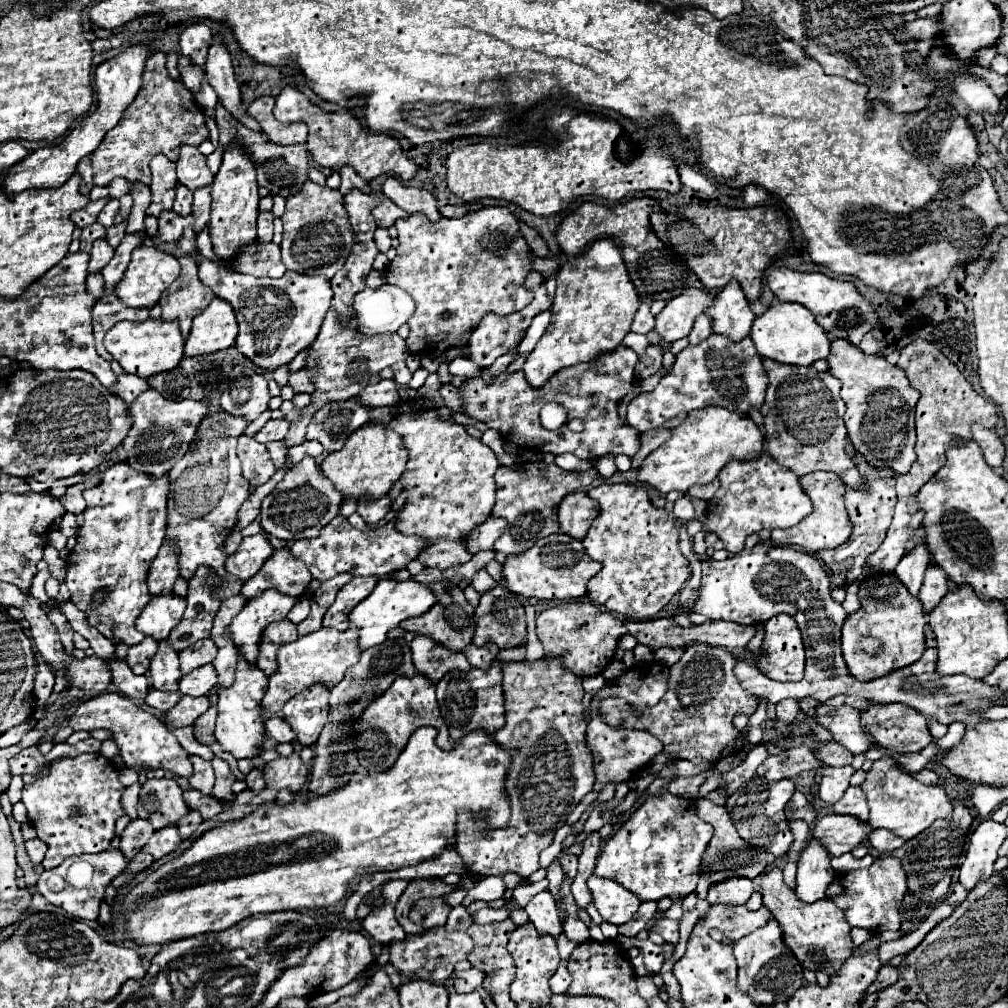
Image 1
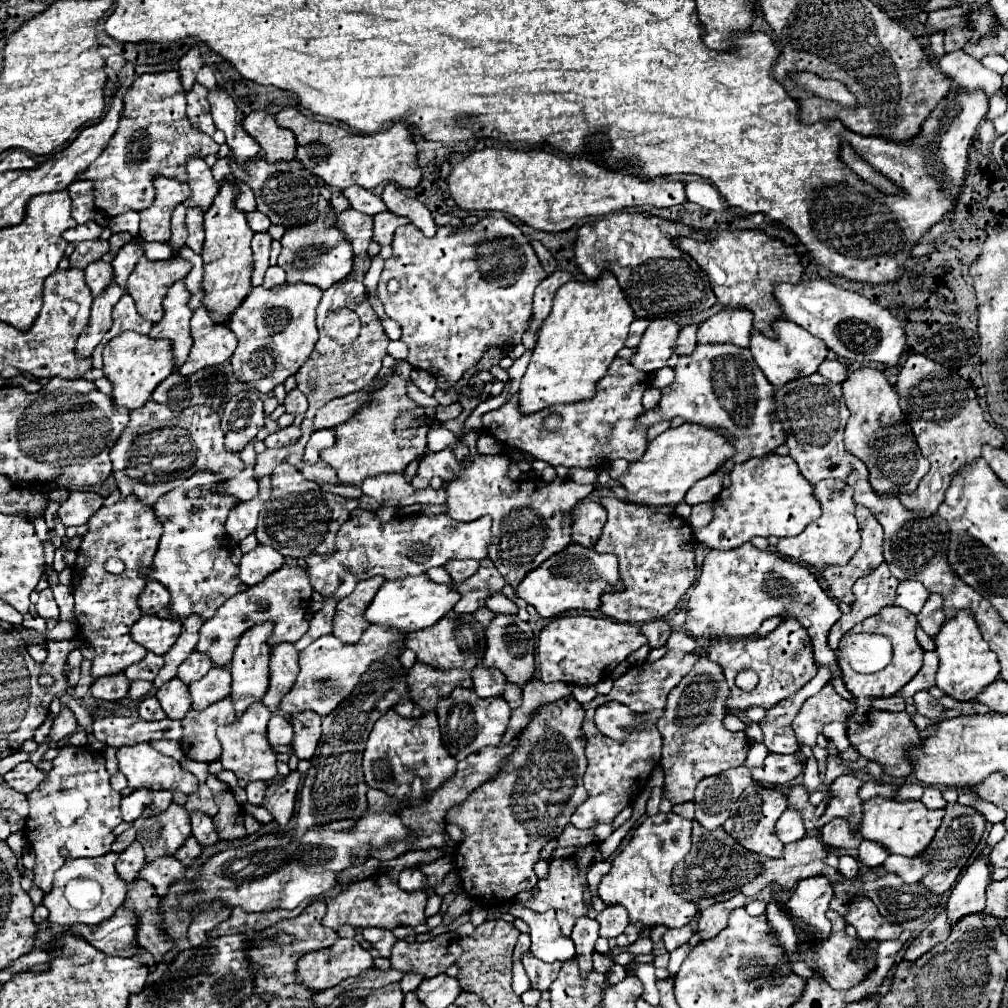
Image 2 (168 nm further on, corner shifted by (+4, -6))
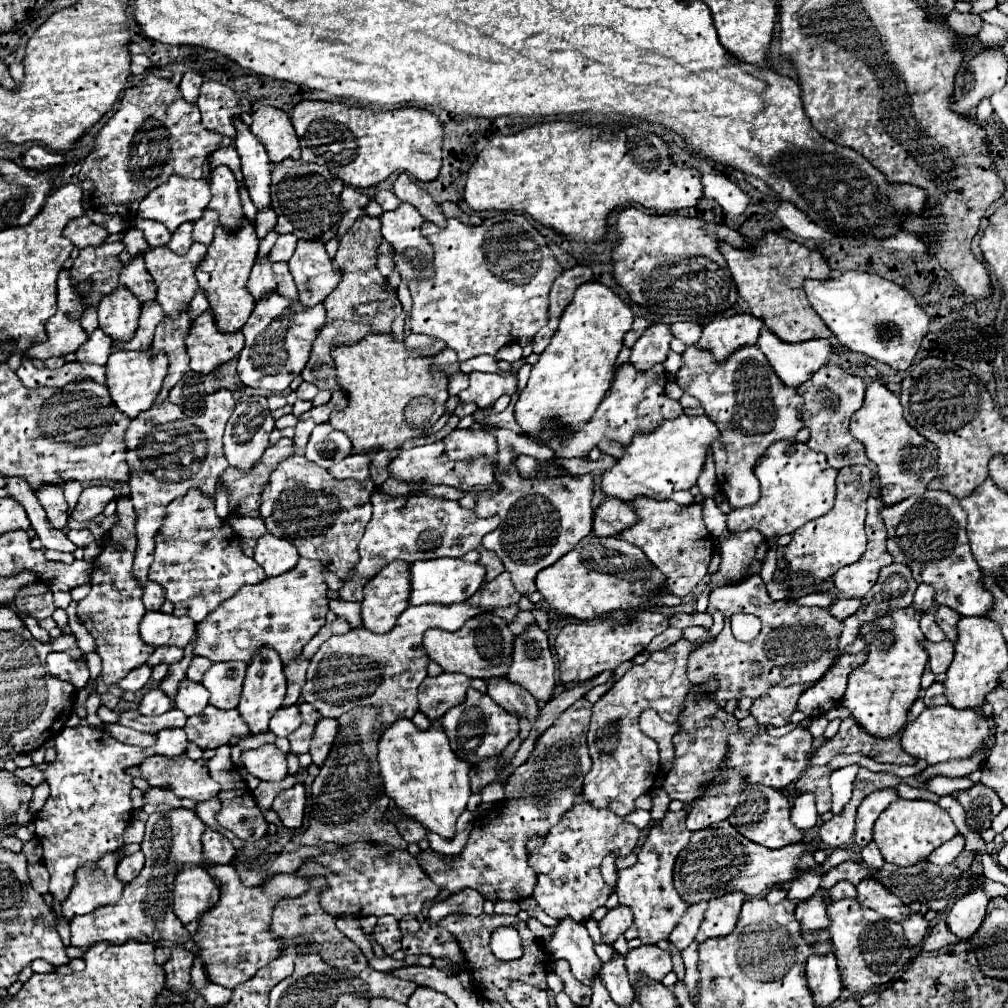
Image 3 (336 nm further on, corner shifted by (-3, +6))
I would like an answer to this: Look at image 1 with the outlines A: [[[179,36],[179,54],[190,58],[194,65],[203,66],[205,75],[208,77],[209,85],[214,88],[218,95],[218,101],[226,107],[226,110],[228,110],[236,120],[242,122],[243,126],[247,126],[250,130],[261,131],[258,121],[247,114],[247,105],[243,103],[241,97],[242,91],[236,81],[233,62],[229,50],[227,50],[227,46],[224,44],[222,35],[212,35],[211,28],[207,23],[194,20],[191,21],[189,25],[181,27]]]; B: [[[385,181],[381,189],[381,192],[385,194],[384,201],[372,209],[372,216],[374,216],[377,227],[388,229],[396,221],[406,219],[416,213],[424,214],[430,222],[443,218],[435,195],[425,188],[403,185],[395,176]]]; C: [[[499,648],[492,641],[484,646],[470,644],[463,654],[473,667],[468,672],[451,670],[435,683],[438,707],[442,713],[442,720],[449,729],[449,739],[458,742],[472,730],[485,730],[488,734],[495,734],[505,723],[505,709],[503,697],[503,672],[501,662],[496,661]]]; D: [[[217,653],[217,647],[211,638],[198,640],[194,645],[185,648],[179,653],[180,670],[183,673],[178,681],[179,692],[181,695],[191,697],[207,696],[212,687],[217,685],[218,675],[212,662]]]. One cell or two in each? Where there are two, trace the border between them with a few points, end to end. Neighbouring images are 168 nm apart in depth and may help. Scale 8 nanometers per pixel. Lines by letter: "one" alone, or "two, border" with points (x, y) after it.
A: two, border (213, 35), (207, 49), (204, 65)
B: two, border (385, 197), (389, 197), (410, 214)
C: two, border (495, 660), (487, 669), (473, 667)
D: two, border (211, 663), (200, 665), (183, 674)

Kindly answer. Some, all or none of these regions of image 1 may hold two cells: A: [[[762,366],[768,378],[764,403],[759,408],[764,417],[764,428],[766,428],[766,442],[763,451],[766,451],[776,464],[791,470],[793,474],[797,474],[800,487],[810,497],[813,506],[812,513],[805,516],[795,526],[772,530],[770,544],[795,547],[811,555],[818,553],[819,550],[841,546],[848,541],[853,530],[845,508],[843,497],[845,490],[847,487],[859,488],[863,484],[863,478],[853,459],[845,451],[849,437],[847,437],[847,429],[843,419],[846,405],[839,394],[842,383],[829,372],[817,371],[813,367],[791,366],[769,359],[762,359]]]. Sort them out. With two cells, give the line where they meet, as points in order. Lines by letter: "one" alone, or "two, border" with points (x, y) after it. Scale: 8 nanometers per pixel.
A: two, border (799, 477), (804, 473), (816, 470), (833, 471), (846, 487)

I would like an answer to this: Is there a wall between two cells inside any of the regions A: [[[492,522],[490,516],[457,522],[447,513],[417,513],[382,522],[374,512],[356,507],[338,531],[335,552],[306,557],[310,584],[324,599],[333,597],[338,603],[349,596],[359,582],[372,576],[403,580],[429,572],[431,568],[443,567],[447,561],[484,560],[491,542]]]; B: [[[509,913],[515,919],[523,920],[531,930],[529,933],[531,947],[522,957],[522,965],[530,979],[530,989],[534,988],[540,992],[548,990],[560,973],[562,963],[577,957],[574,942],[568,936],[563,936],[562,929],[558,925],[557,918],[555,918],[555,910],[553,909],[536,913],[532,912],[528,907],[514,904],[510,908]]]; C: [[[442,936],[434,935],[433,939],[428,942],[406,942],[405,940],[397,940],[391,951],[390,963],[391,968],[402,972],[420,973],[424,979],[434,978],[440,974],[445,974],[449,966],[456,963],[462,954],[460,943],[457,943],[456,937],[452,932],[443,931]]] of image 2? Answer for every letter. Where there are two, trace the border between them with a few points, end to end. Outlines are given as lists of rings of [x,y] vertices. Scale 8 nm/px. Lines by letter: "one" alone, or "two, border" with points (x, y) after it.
A: one
B: two, border (529, 951), (544, 961), (559, 961), (561, 963)
C: one

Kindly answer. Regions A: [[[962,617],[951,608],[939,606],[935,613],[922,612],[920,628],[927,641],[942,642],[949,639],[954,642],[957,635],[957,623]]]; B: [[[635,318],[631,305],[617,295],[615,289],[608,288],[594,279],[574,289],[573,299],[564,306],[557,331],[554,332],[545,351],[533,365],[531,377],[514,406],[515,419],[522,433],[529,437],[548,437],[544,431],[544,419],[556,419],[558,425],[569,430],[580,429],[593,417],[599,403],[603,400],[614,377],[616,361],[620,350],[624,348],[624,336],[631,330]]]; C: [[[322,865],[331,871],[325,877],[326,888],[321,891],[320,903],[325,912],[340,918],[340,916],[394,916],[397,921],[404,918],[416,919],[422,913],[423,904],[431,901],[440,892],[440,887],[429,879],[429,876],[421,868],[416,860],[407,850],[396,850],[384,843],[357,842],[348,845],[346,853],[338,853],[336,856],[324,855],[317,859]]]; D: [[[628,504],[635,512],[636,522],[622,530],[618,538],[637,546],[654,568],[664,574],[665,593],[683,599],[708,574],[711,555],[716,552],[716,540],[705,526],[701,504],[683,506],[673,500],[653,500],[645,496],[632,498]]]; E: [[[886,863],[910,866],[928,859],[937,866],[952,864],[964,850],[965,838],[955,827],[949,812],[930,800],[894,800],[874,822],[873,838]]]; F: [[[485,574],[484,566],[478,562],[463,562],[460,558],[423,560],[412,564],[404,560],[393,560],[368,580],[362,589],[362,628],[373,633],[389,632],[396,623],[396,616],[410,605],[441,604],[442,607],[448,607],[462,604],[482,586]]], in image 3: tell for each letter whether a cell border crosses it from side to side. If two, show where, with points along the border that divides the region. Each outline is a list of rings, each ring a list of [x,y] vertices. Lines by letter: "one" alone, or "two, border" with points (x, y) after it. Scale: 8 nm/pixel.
A: two, border (934, 613), (934, 621), (946, 638)
B: one
C: one
D: one
E: two, border (959, 837), (954, 837), (941, 843), (928, 858)
F: two, border (410, 564), (406, 571), (409, 585), (406, 602), (409, 605)

